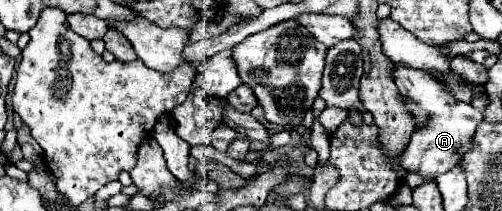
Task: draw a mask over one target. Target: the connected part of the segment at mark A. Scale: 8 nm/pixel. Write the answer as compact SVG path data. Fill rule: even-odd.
M394 64L392 78L402 96L408 96L418 106L430 110L428 124L424 128L414 130L400 164L404 166L406 172L416 172L424 178L436 178L438 174L450 170L450 166L454 166L454 162L458 162L462 154L470 150L470 138L474 138L474 130L482 122L482 112L470 104L458 102L438 80L430 78L428 74L422 74L422 70L414 70L404 64Z

